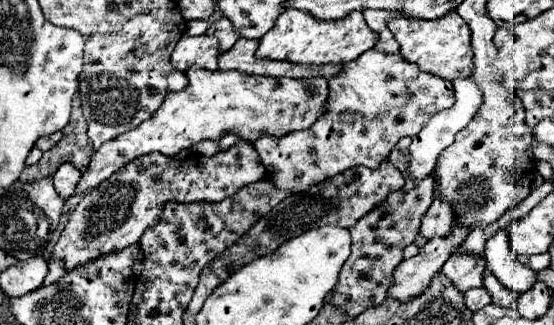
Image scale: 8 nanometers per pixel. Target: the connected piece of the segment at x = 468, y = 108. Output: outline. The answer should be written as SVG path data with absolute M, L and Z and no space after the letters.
M456 79L454 81L454 91L456 91L456 103L450 109L440 111L438 115L434 115L428 121L428 125L412 139L410 161L408 161L408 179L412 179L412 181L422 181L428 175L432 175L432 169L434 169L442 149L446 149L450 143L454 143L454 135L470 123L470 119L476 115L478 107L482 105L482 93L478 91L478 87L472 79Z

